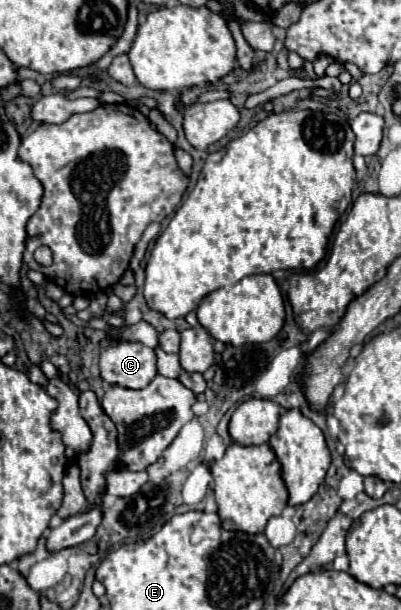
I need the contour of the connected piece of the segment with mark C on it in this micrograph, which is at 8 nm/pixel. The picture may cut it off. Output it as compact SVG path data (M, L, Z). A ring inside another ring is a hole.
M108 340L100 342L100 376L108 384L124 388L144 388L156 376L156 352L140 342L116 342L108 346Z

